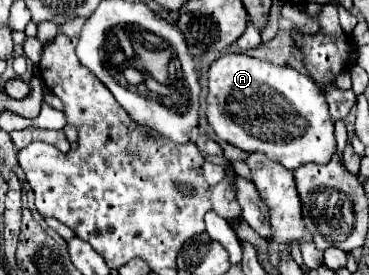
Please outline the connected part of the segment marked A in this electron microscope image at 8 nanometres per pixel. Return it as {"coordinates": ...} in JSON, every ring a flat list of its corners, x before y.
{"coordinates":[[224,55,216,59,208,71,206,115,218,139,232,143,246,153,264,153,290,171,306,163,326,165,336,153,334,121,328,113,324,91,312,81,312,77,302,75,292,67,276,67,268,61,248,55]]}

